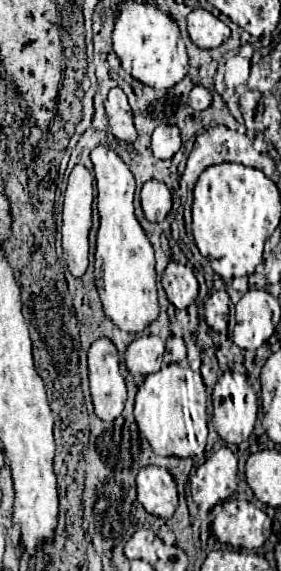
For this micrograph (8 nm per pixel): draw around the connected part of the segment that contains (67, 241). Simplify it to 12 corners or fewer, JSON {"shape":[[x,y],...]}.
{"shape":[[82,165],[64,195],[62,249],[70,273],[88,267],[94,175]]}

